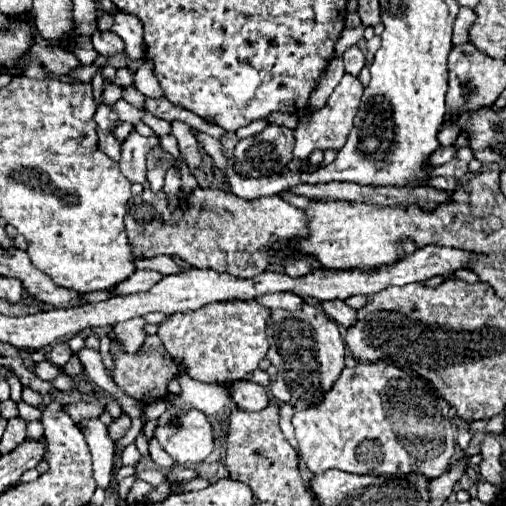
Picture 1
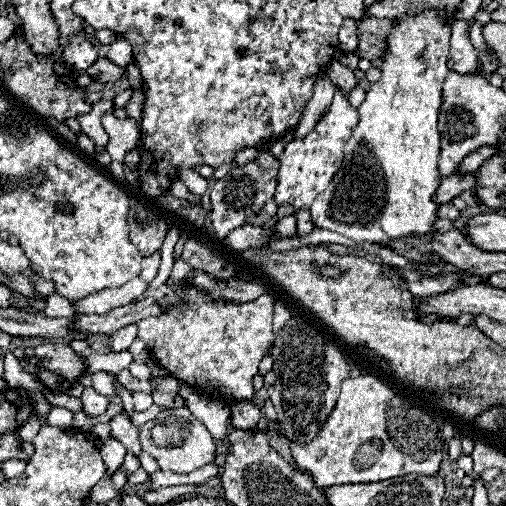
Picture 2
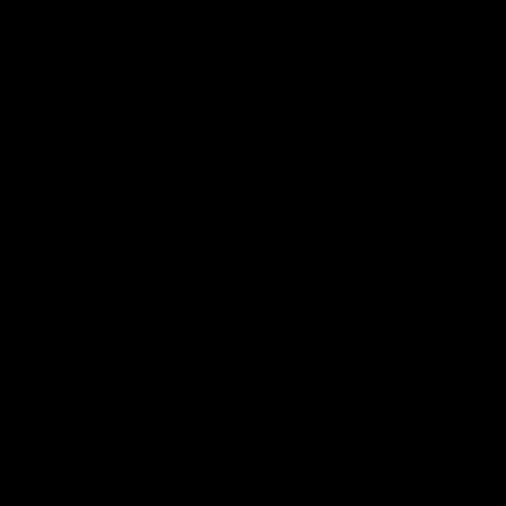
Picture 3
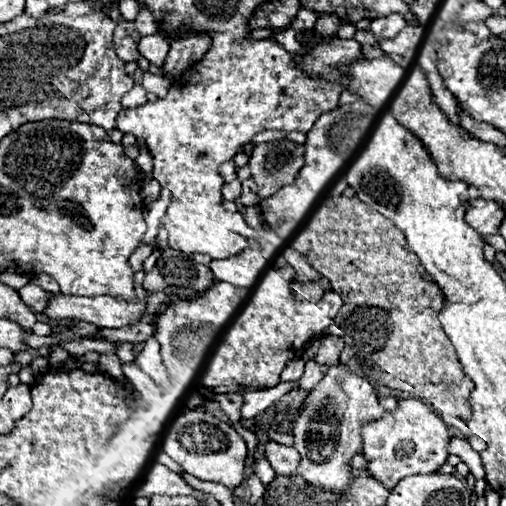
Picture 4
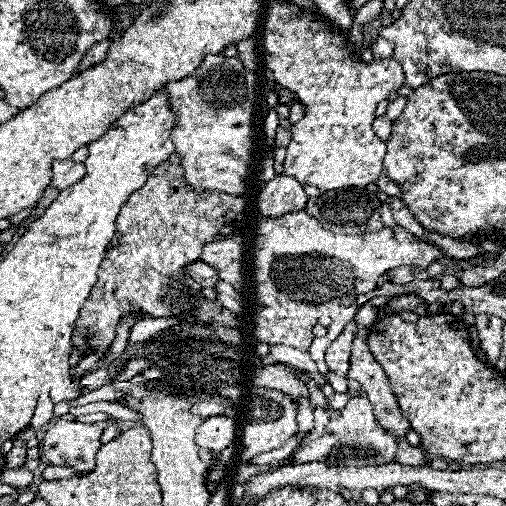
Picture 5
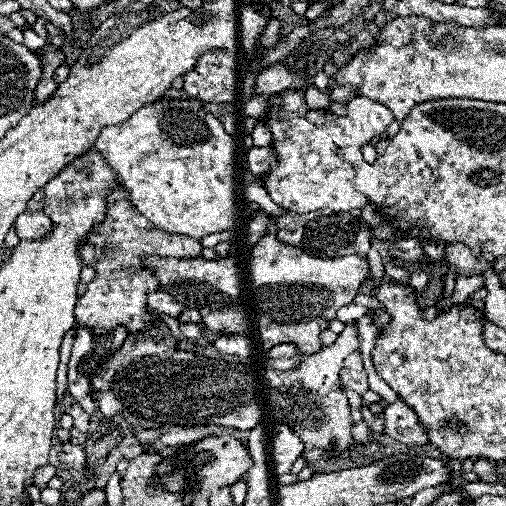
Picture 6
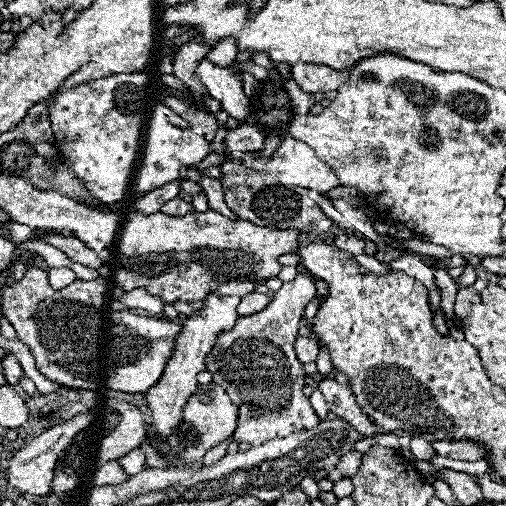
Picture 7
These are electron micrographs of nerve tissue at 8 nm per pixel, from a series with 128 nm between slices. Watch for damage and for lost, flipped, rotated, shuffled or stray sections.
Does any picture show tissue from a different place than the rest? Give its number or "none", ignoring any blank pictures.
none

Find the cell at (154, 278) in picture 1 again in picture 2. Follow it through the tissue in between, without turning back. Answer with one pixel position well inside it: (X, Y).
(106, 300)

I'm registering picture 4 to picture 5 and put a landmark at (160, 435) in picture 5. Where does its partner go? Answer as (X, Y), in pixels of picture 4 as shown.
(356, 475)

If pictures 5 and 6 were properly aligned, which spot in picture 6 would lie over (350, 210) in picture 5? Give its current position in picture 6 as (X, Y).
(332, 232)

